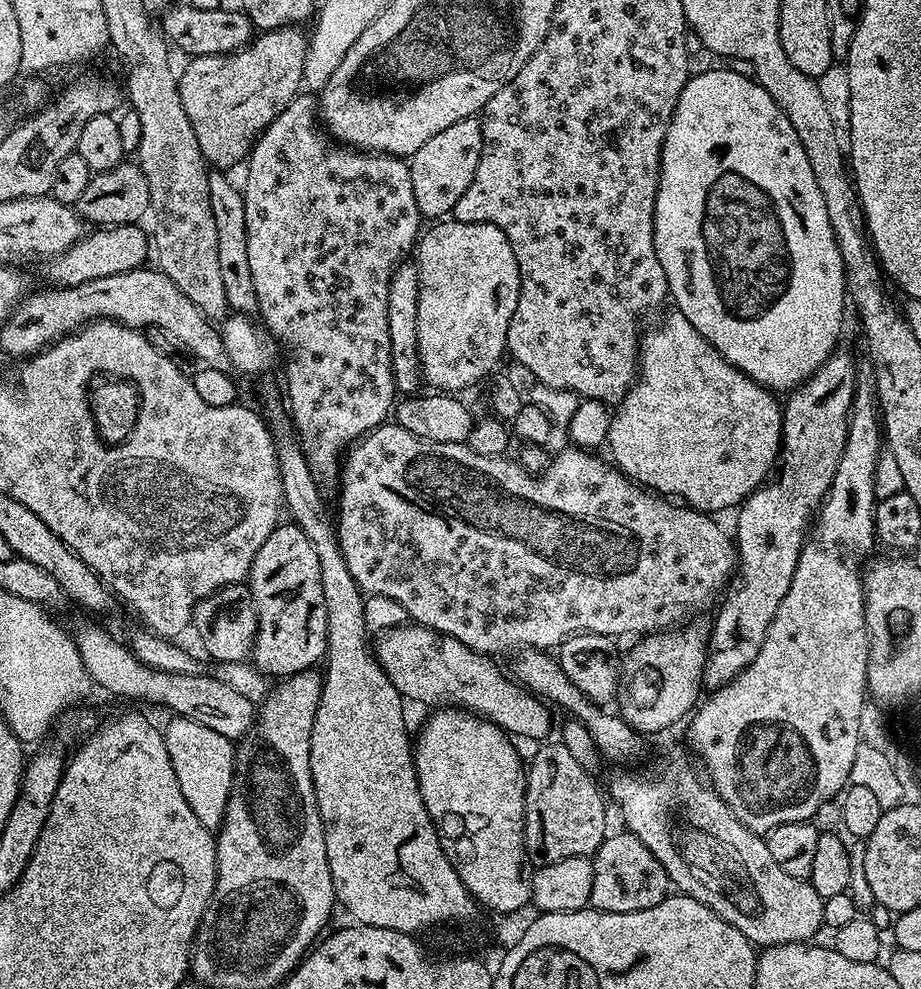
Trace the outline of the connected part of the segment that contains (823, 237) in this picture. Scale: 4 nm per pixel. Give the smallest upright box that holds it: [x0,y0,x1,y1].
[654,68,846,394]

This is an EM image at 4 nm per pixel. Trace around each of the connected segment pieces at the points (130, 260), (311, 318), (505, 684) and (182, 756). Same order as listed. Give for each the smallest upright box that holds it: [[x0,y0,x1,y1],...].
[[47,224,150,286],[242,94,422,486],[374,622,549,742],[162,716,233,829]]

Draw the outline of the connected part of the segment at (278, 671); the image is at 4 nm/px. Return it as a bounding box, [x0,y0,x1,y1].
[246,522,328,678]

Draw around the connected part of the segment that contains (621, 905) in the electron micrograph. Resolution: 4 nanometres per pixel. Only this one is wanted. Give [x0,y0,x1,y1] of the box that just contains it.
[590,830,670,914]

